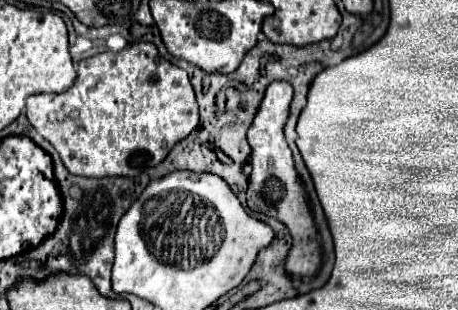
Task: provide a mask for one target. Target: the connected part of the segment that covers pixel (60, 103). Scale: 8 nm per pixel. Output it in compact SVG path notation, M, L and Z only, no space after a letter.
M134 43L114 53L104 51L82 59L74 85L62 93L32 95L26 101L30 125L60 153L66 169L80 177L136 177L148 167L160 165L172 147L186 139L198 125L198 103L184 69L158 55L152 43Z

